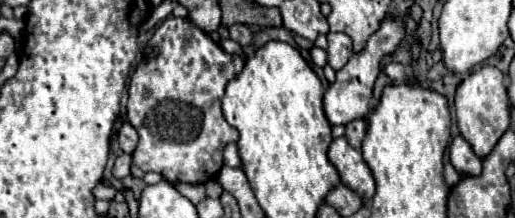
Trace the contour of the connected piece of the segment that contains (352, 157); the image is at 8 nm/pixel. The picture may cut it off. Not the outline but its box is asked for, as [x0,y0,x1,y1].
[327,138,375,200]

